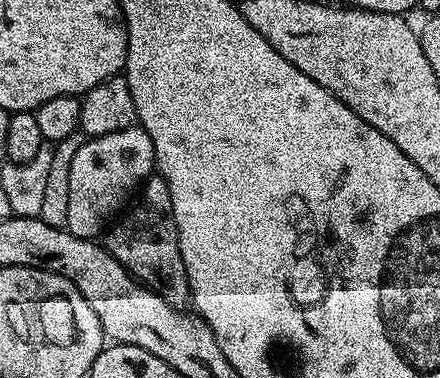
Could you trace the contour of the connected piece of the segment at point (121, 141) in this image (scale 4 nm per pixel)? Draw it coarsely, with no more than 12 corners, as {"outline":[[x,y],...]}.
{"outline":[[144,127],[87,137],[69,167],[66,231],[102,236],[155,170]]}

